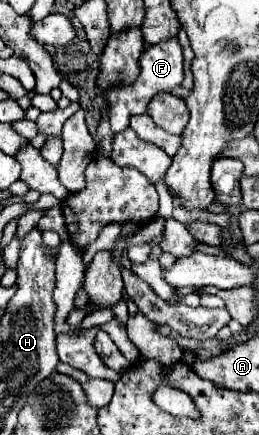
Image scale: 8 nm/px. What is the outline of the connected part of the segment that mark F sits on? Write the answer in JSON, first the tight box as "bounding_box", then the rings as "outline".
{"bounding_box":[108,38,184,134],"outline":[[[178,38],[158,42],[152,48],[144,50],[144,54],[140,58],[140,78],[130,86],[116,86],[108,92],[108,102],[110,102],[108,122],[110,122],[110,128],[114,134],[130,128],[130,118],[144,114],[152,96],[156,96],[160,92],[172,92],[176,86],[182,84],[182,78],[184,78],[182,60],[184,58],[182,58],[182,48],[178,44]]]}

